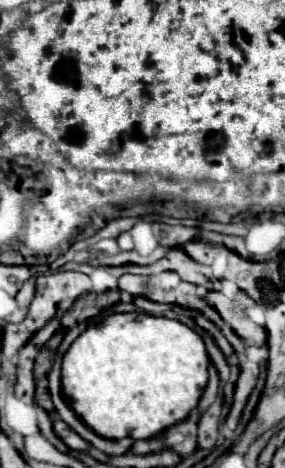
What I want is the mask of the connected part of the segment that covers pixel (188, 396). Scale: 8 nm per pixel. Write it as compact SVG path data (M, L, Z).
M112 313L100 325L90 325L62 359L62 393L80 419L106 439L150 439L182 421L202 397L208 383L208 363L202 337L188 325L146 313Z

